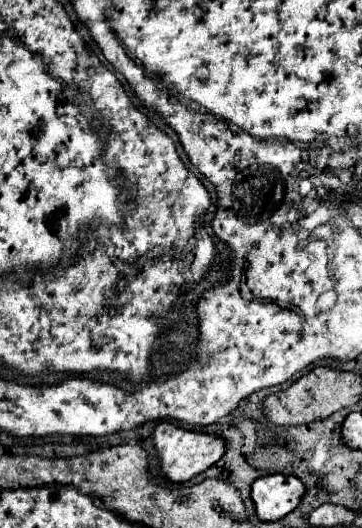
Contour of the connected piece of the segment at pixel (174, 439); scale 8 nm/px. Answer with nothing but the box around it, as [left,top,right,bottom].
[151,422,225,482]

